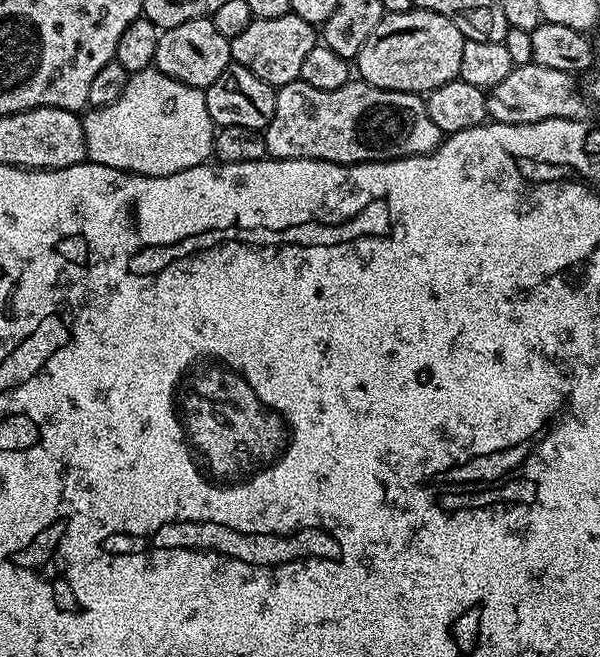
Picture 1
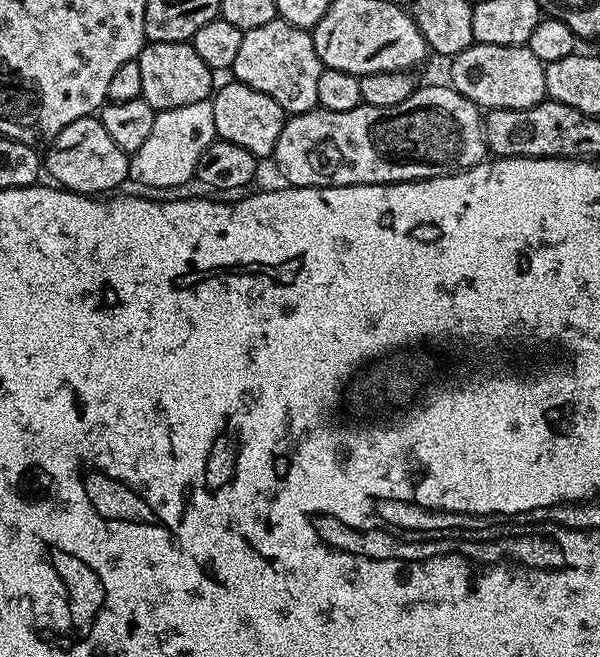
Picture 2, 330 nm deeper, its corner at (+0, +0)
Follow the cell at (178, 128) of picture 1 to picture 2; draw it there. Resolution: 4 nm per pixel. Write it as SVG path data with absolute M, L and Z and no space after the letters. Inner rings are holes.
M211 99L157 112L154 127L150 129L146 142L142 142L140 149L131 153L128 162L131 183L141 184L144 188L168 190L175 190L179 184L188 184L195 177L202 154L215 139L217 134Z

